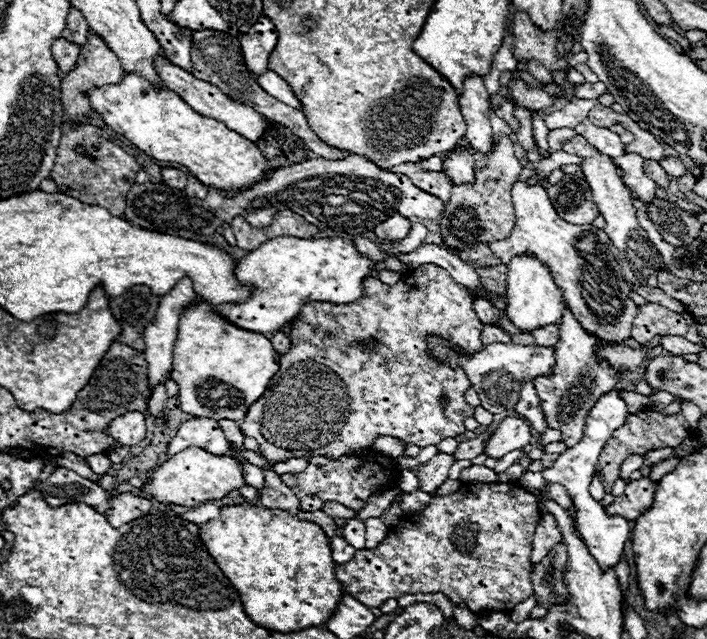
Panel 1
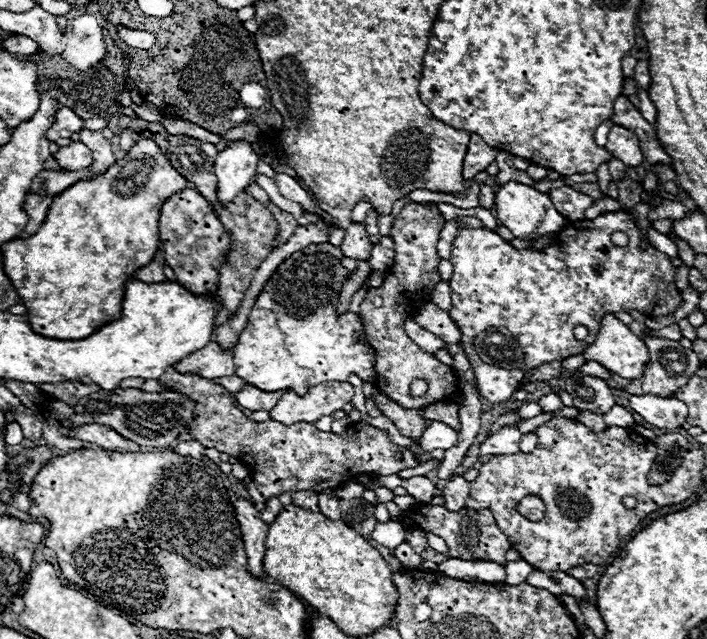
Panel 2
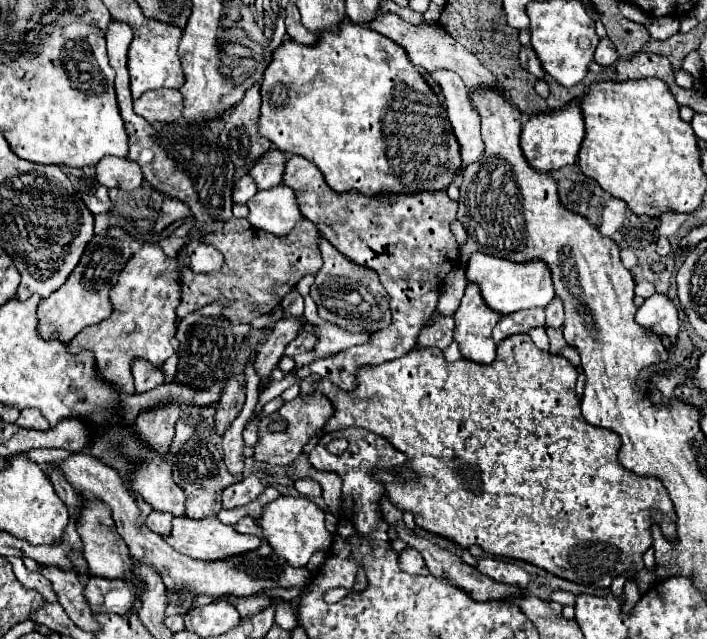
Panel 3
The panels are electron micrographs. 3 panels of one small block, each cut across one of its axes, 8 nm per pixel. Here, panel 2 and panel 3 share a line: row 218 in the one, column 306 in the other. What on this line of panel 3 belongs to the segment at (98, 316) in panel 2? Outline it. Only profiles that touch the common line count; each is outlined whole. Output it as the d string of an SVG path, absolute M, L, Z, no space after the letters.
M344 20L338 26L336 34L322 32L316 40L316 44L312 44L312 46L304 46L294 40L282 42L280 48L276 48L276 52L272 54L272 62L264 70L260 94L262 94L260 120L258 120L260 136L268 138L272 144L278 146L278 150L282 150L286 154L300 154L300 156L308 158L310 162L314 162L320 168L320 172L324 174L324 180L328 182L328 186L336 192L358 190L366 196L380 194L380 192L396 192L396 194L414 194L414 192L424 192L424 190L436 192L436 190L446 190L460 168L460 146L456 142L456 136L452 134L452 126L450 126L444 106L438 102L436 94L426 84L426 80L422 78L418 68L408 60L408 54L400 46L396 46L390 38L380 36L378 32L374 32L368 26L360 26L360 24L352 24L352 22Z

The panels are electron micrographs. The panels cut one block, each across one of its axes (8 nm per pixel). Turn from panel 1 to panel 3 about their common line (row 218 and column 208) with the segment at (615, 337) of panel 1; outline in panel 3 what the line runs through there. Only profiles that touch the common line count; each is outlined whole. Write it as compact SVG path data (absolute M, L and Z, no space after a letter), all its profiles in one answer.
M208 516L208 518L202 518L202 520L192 520L192 518L174 518L172 522L172 530L168 544L180 552L180 554L186 554L194 560L204 560L204 562L214 562L214 560L224 560L228 556L238 556L242 552L252 552L256 550L262 540L258 536L248 536L248 534L238 534L232 526L228 524L222 524L216 516Z

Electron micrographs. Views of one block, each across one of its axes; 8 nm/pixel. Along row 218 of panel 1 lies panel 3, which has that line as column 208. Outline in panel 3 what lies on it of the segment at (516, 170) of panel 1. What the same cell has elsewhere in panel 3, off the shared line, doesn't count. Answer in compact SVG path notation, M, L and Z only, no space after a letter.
M196 434L182 444L180 452L176 452L172 472L176 484L180 484L180 488L184 488L186 492L186 516L194 520L202 520L206 516L218 514L222 490L244 479L242 474L232 474L226 470L220 448L212 436L208 436L208 440L196 440Z

